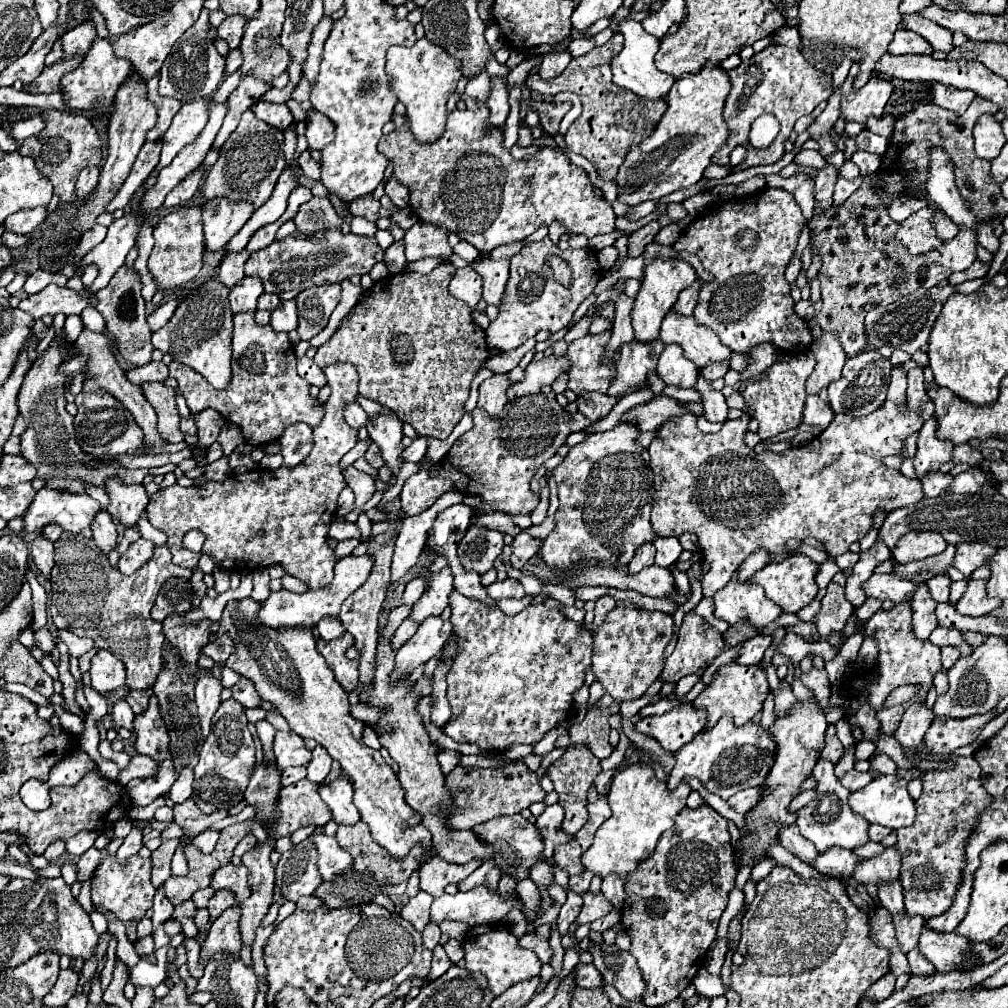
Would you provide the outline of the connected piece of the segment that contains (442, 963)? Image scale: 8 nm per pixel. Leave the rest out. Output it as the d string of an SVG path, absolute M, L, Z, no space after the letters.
M436 948L434 950L434 954L432 954L432 970L430 970L430 974L426 976L426 980L424 980L424 986L426 984L430 984L430 982L434 982L436 978L440 978L448 968L452 966L452 962L448 960L448 956L446 956L446 952L444 952L444 948Z

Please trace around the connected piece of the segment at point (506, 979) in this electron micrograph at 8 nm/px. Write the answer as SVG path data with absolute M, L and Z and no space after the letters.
M484 924L470 928L464 938L464 960L470 972L482 972L488 978L488 986L494 996L504 994L516 982L538 976L542 968L538 956L534 956L534 952L530 950L524 950L518 944L518 938L506 926L500 924Z

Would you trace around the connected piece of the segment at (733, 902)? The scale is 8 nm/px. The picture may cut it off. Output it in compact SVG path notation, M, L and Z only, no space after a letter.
M734 887L729 894L726 909L724 910L720 918L716 938L722 939L727 937L730 921L742 909L743 902L744 902L744 893L741 890Z

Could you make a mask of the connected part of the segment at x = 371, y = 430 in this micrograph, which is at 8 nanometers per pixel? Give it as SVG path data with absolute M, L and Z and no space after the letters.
M382 412L376 416L368 416L368 434L372 438L372 442L380 448L380 454L386 462L386 466L390 466L390 470L394 474L400 472L400 452L404 450L402 446L402 420L394 414L394 412Z

